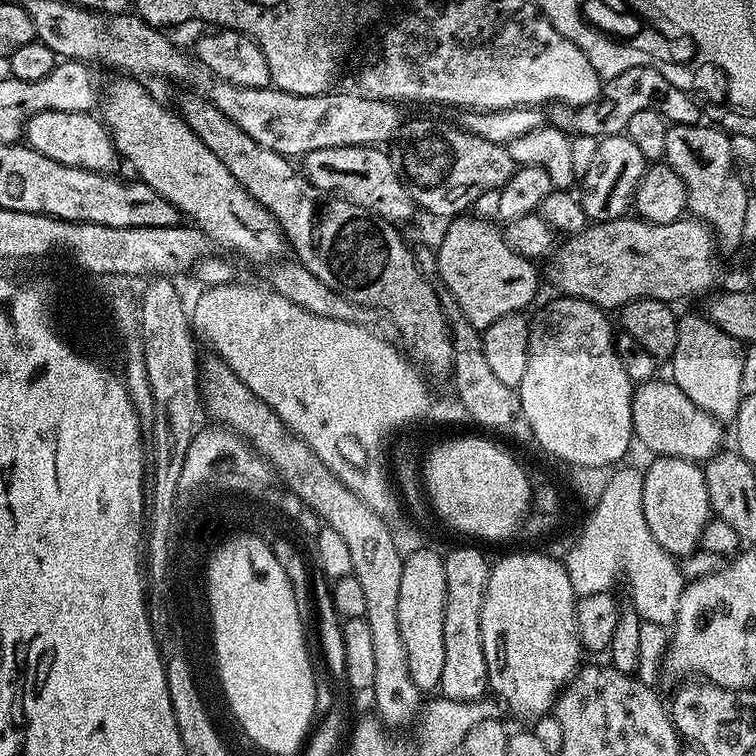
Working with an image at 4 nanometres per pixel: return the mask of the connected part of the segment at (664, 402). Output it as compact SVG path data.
M660 379L647 380L644 384L637 384L632 389L632 435L638 444L649 448L653 457L673 456L683 460L703 462L716 455L722 448L720 444L721 421L713 419L710 414L694 406L694 402L690 402L690 398L686 398L686 394L682 394L682 390L678 390L678 386L673 384L671 379Z

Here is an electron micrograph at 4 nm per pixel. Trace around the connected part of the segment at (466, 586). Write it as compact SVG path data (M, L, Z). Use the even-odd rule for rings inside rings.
M456 548L444 556L446 570L446 610L442 638L446 642L446 662L442 662L439 695L454 702L474 702L489 695L486 654L482 650L482 606L488 585L490 560L476 548Z

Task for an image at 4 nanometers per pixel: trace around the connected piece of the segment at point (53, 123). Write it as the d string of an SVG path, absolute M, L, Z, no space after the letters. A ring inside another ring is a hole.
M46 110L28 117L23 139L38 154L71 168L85 168L91 172L115 173L118 153L107 127L92 112L67 112Z

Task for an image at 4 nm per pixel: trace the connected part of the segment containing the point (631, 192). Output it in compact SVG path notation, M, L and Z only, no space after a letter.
M626 134L606 136L599 141L595 157L583 179L579 181L578 199L589 221L619 220L629 215L636 198L636 187L644 177L646 162L638 146Z

